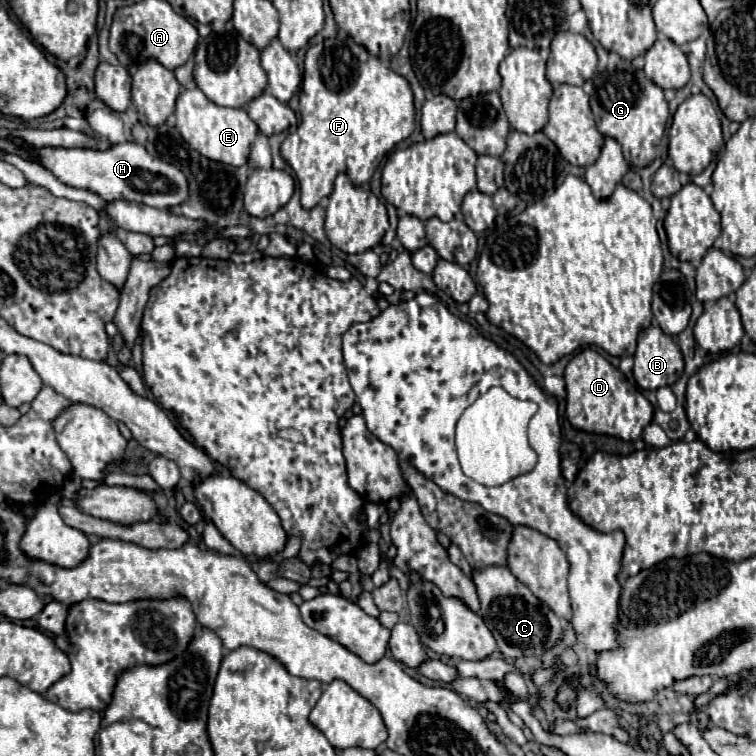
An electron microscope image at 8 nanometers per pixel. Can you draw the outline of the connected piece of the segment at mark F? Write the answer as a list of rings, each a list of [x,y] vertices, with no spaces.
[[[339,32],[335,38],[323,40],[321,54],[319,46],[311,46],[307,50],[302,77],[299,96],[300,122],[296,131],[289,134],[283,142],[280,152],[299,180],[301,206],[309,210],[333,192],[333,180],[341,172],[347,174],[349,180],[357,186],[367,184],[377,164],[395,148],[395,144],[399,144],[413,132],[415,108],[409,82],[403,76],[395,74],[389,66],[385,66],[377,56],[371,56],[345,32]]]

